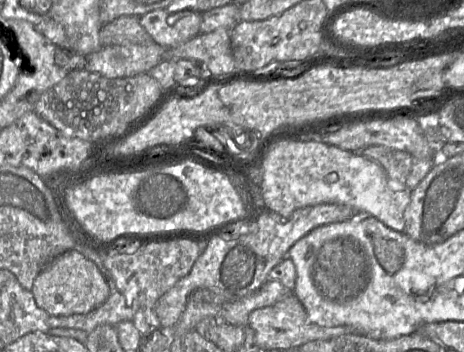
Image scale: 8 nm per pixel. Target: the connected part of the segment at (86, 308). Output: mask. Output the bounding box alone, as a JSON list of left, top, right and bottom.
[31,249,110,316]

